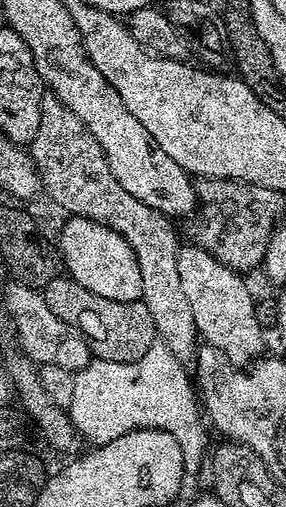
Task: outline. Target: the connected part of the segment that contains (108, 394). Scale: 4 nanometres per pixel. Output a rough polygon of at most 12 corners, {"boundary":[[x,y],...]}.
{"boundary":[[163,343],[90,360],[68,415],[93,447],[136,429],[207,457],[194,382]]}

